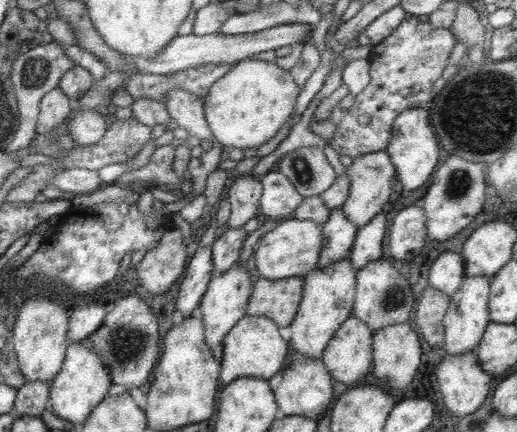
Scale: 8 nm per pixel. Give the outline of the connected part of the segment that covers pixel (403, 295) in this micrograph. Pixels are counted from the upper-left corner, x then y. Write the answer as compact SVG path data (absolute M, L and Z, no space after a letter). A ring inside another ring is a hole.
M376 259L356 271L356 288L352 315L363 321L369 329L380 330L388 325L403 323L409 319L413 307L413 291L403 275L399 275L387 259Z

